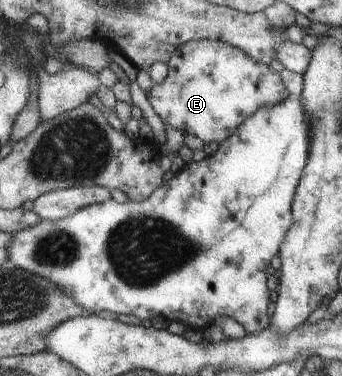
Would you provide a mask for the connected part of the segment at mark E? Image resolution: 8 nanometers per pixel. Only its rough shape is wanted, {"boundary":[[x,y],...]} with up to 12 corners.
{"boundary":[[198,39],[146,99],[164,124],[220,144],[290,97],[240,49]]}

